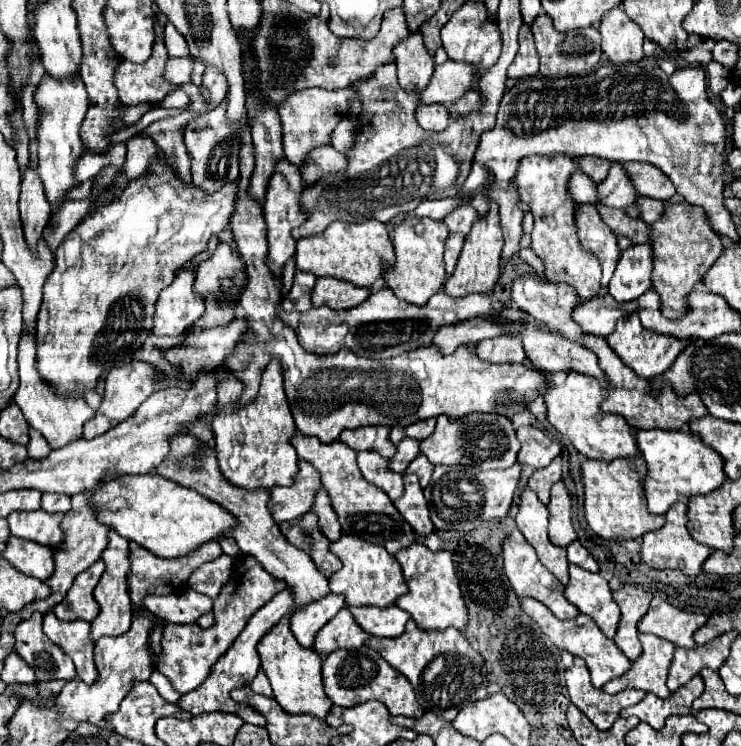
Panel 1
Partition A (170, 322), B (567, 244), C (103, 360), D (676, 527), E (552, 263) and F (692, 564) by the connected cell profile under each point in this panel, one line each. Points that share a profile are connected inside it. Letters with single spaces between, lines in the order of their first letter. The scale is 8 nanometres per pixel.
A
B E
C
D F

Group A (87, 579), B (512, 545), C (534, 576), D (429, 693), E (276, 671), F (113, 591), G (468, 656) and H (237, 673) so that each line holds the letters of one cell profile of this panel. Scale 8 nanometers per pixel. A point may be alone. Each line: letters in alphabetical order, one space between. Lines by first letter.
A
B C
D G
E
F
H

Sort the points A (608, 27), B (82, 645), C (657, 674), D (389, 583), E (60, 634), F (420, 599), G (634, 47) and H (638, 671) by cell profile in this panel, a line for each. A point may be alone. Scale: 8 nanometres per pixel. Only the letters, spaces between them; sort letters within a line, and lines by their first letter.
A G
B E
C H
D
F

